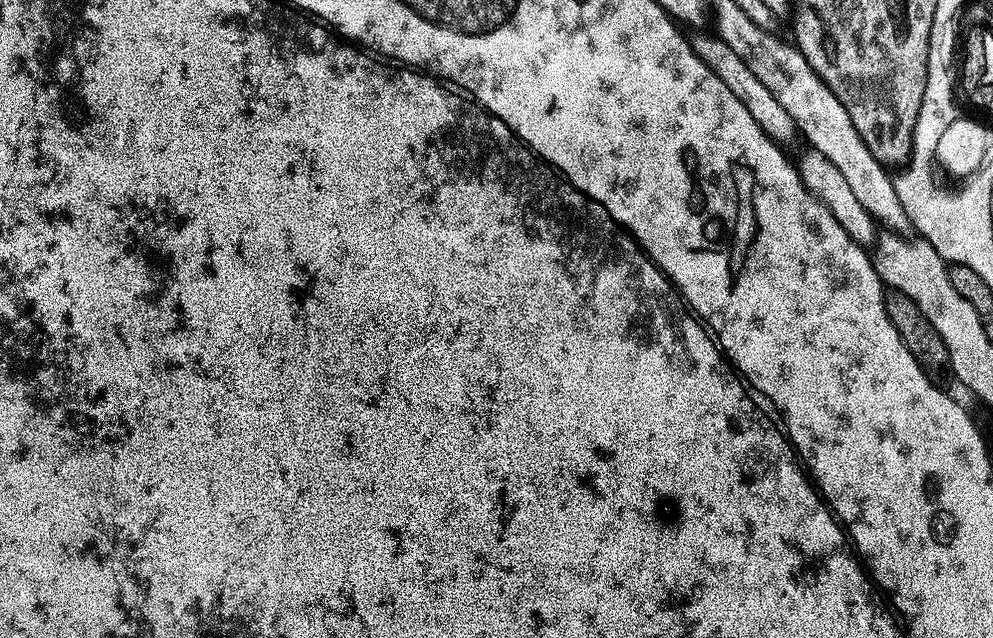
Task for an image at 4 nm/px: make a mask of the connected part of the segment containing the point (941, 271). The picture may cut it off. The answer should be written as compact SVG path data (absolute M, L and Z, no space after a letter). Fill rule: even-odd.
M884 234L879 237L874 250L876 254L872 256L876 273L887 289L906 294L922 310L934 330L941 333L941 327L947 327L946 318L955 313L958 306L958 297L951 289L949 267L931 245L917 249L912 244L900 242L894 236L897 235ZM943 303L947 304L946 308Z

